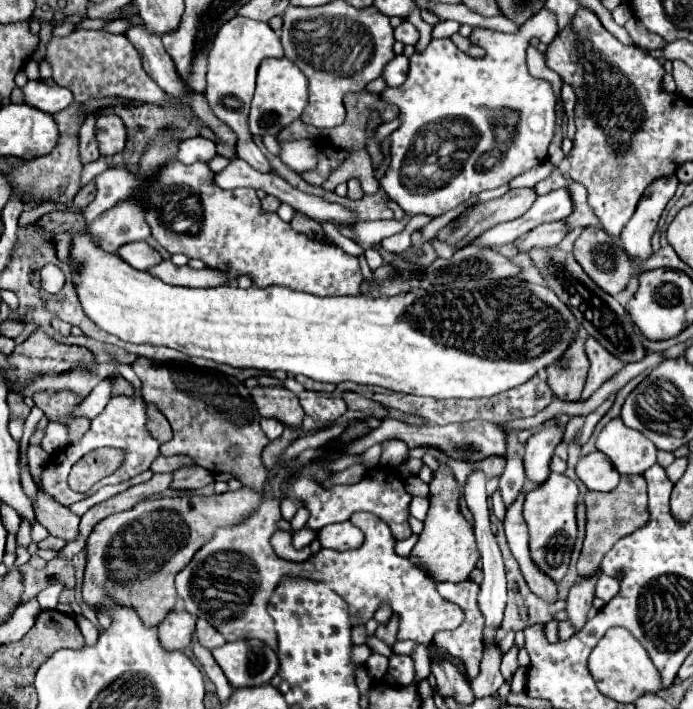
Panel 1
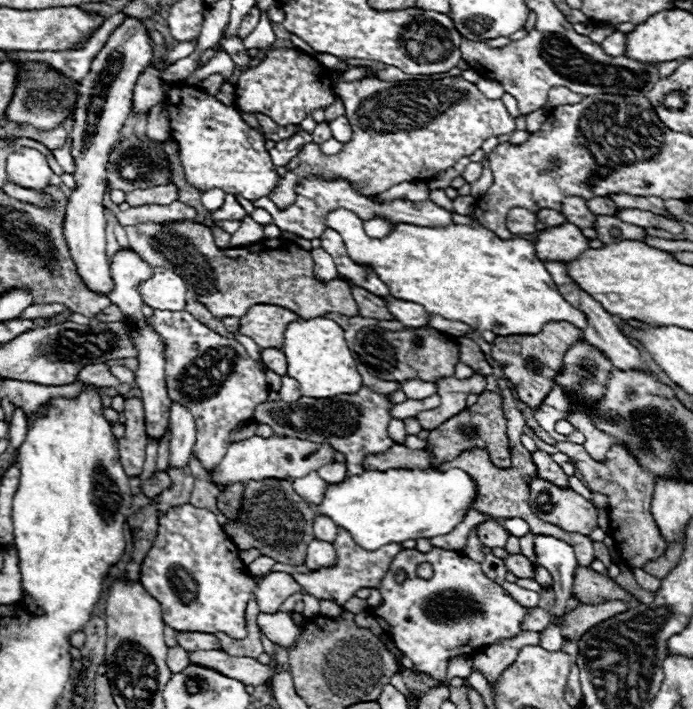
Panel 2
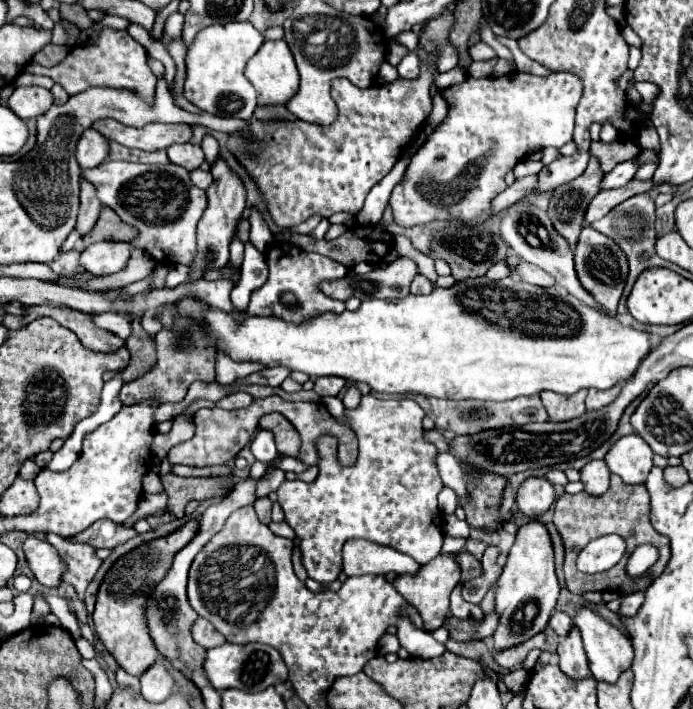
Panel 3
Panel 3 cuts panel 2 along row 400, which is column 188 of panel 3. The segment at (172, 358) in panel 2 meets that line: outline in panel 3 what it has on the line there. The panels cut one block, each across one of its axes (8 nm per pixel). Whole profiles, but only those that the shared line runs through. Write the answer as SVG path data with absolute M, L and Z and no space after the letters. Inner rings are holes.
M102 162L96 168L84 170L82 178L92 182L98 200L112 208L122 222L140 230L134 248L148 252L164 264L192 262L196 250L196 224L206 208L206 192L192 186L188 170L176 164L132 164L132 162Z

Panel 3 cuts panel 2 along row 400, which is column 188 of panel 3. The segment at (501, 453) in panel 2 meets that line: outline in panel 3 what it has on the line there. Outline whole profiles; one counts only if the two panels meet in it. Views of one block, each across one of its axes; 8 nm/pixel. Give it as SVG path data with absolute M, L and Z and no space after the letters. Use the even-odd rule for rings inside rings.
M172 472L164 474L162 478L168 506L166 510L176 518L184 516L184 508L190 500L210 500L210 498L224 498L232 490L232 482L224 476L208 476L208 478L180 478Z

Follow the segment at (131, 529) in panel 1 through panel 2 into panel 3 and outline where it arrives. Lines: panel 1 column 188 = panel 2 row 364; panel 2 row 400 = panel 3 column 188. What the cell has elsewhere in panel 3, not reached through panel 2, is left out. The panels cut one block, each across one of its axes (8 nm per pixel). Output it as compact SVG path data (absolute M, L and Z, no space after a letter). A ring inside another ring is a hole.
M190 520L174 534L158 538L122 556L114 564L114 568L110 568L98 590L98 600L94 610L94 626L98 638L104 644L104 648L114 656L118 666L132 676L142 676L144 670L148 670L160 658L160 654L156 654L156 648L152 646L148 628L144 628L144 602L148 598L148 590L164 578L166 570L172 564L174 554L194 538L196 526L198 522Z

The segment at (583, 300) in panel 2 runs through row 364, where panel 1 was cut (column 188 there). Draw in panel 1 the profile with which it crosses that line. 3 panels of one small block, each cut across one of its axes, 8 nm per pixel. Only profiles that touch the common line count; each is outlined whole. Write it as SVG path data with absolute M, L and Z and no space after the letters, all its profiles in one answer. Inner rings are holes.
M174 610L168 618L158 626L160 646L168 652L186 650L192 644L192 632L196 626L196 618L192 618L186 610Z

